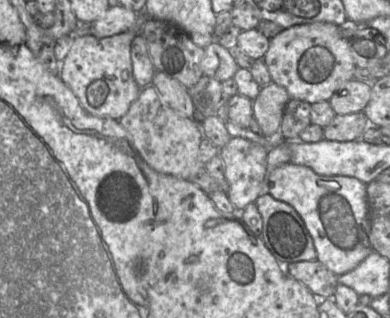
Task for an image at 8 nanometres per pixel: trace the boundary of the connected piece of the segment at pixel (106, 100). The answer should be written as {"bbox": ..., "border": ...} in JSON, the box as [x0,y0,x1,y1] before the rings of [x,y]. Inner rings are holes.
{"bbox":[59,18,141,119],"border":[[[141,18],[130,30],[105,38],[97,38],[93,35],[78,36],[73,38],[68,54],[60,64],[59,77],[65,85],[77,97],[81,106],[89,114],[104,119],[121,119],[137,99],[141,88],[137,85],[131,63],[130,48],[135,36],[141,35]]]}

